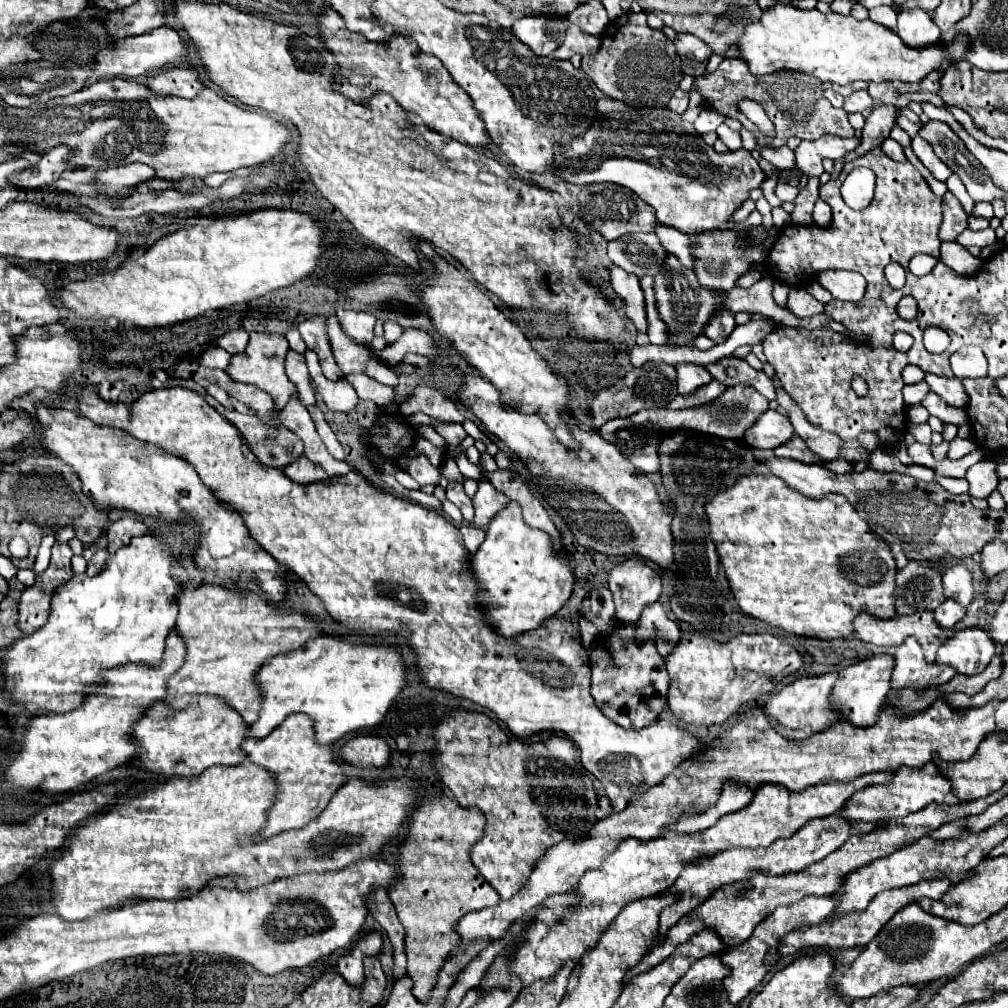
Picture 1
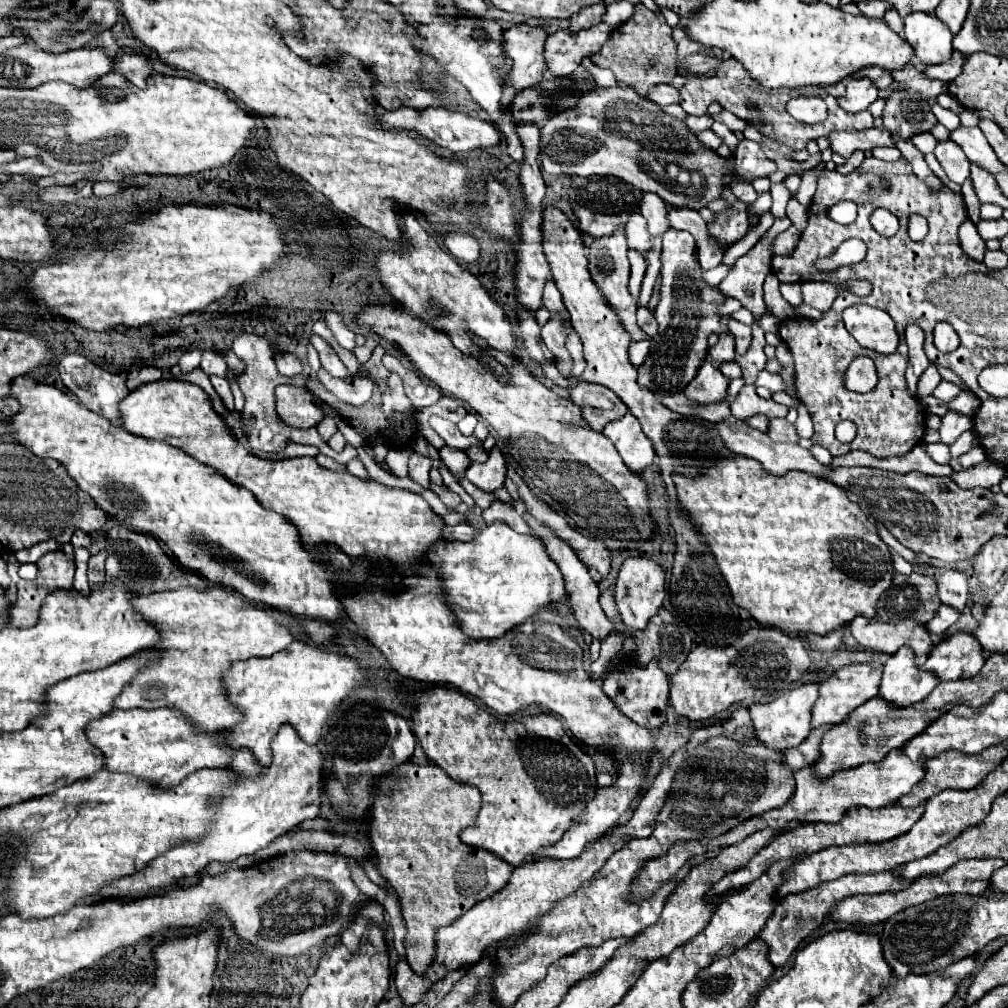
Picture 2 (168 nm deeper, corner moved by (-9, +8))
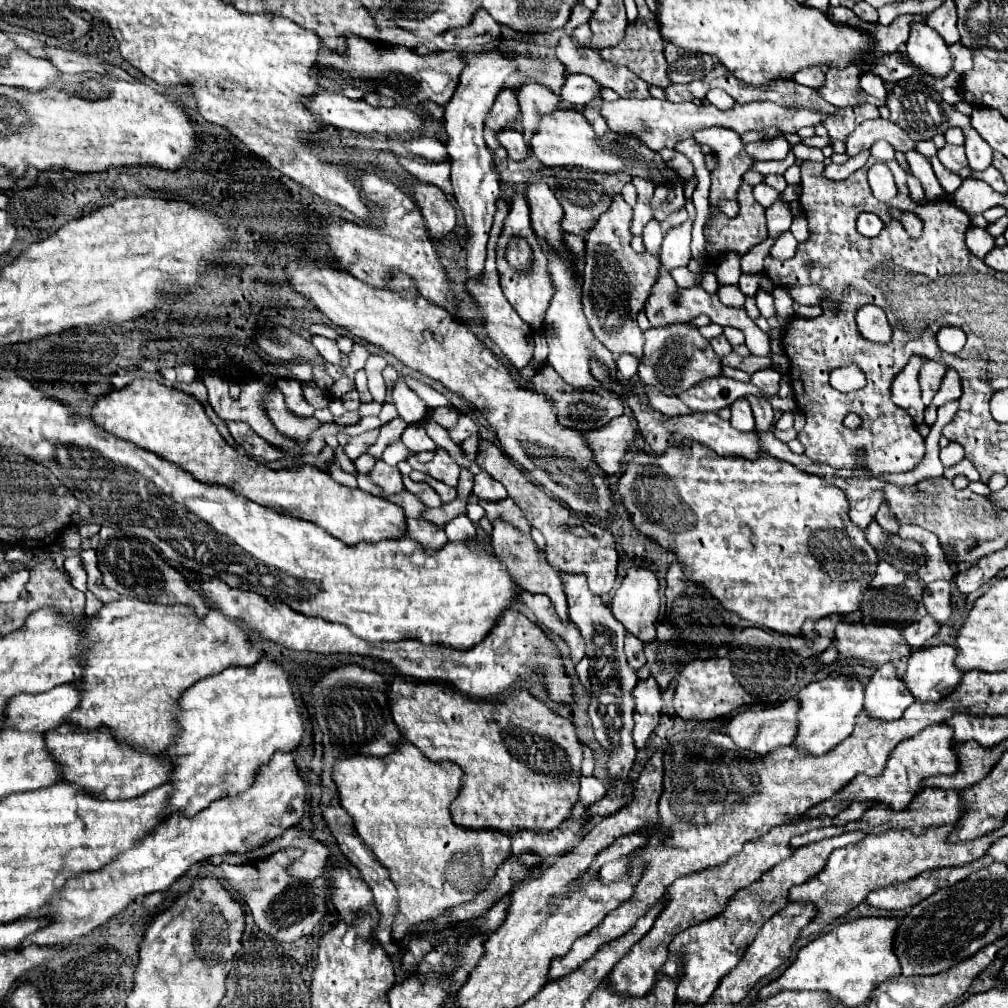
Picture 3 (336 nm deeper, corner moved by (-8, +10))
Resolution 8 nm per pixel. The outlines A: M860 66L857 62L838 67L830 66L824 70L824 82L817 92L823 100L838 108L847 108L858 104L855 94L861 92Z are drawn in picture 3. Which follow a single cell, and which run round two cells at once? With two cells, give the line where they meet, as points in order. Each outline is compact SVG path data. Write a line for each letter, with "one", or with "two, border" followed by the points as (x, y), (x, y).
A: one

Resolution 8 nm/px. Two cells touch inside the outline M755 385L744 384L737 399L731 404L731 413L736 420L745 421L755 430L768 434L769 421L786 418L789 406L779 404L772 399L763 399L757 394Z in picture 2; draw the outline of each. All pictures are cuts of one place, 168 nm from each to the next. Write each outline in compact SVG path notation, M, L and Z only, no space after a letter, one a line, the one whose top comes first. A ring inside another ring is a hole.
M744 384L730 407L732 416L736 420L745 421L757 414L764 414L769 419L786 418L789 406L779 404L772 399L763 399L756 391L754 384Z
M757 414L749 419L746 419L745 423L750 424L750 427L755 430L762 431L762 434L768 434L769 421L771 421L771 419L769 419L766 415Z

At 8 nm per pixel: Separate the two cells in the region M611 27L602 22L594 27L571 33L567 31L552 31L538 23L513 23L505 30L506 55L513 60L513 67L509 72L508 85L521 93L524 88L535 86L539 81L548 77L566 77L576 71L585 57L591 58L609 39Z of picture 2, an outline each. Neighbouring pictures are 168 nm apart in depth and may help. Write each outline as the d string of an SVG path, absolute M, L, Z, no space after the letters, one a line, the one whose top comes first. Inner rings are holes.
M513 23L505 30L506 55L513 60L513 67L509 72L508 85L521 93L524 88L535 86L539 81L550 77L549 66L545 57L545 43L550 31L548 27L542 27L538 23Z
M602 22L594 27L571 33L552 31L545 43L545 57L550 77L566 77L576 71L585 57L591 58L609 39L611 27Z

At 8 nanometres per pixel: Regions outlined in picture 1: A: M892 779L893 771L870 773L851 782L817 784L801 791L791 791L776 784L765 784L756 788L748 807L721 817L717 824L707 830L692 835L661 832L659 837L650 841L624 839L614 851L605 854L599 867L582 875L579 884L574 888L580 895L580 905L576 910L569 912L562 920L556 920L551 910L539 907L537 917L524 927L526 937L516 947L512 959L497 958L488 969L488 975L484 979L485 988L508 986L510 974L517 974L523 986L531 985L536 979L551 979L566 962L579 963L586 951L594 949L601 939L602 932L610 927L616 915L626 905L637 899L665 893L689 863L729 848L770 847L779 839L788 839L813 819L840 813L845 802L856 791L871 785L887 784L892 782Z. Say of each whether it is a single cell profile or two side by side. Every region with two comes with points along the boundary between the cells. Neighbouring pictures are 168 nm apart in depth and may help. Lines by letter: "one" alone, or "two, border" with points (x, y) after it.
A: one

